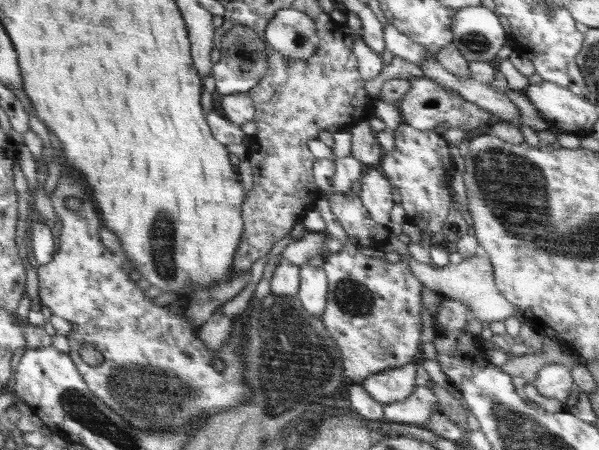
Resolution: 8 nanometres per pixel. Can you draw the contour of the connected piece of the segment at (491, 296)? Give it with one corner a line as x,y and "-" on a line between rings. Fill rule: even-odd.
391,236
388,243
383,247
384,253
396,251
400,255
400,259
406,258
411,263
412,271
416,274
416,278
424,282
430,291
435,291
446,299
456,299
460,303
464,303
474,315
474,319
484,321
484,323
496,323
496,321
504,321
512,319
516,315
516,305
512,305
503,292
500,291
496,283
495,268
492,266
490,259
481,256
472,256
466,258
459,265
447,264
445,267
431,267
426,263
419,263
414,259
408,251
408,245
403,243
397,236

